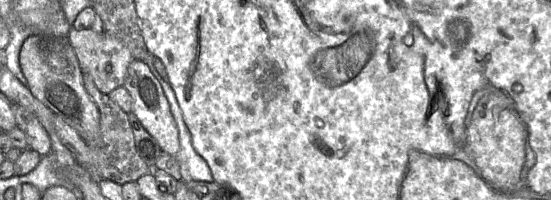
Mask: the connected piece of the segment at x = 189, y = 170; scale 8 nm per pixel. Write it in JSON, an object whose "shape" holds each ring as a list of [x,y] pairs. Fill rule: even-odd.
{"shape":[[[148,51],[143,62],[147,65],[155,79],[161,85],[178,128],[180,150],[175,157],[180,163],[182,181],[214,182],[208,164],[192,146],[191,135],[183,120],[183,115],[175,93],[173,92],[170,84],[164,80],[157,67],[154,66],[153,63],[155,59],[156,57]]]}

